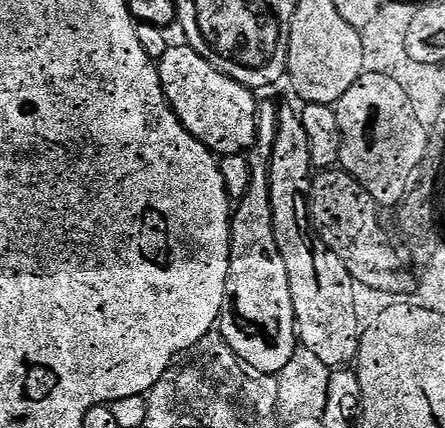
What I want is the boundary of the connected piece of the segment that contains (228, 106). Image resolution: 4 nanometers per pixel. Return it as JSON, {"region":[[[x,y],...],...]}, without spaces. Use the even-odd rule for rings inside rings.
{"region":[[[187,45],[169,46],[166,57],[158,60],[158,66],[168,103],[191,135],[220,157],[251,152],[256,143],[258,106],[258,99],[252,96],[253,88],[243,87]]]}

